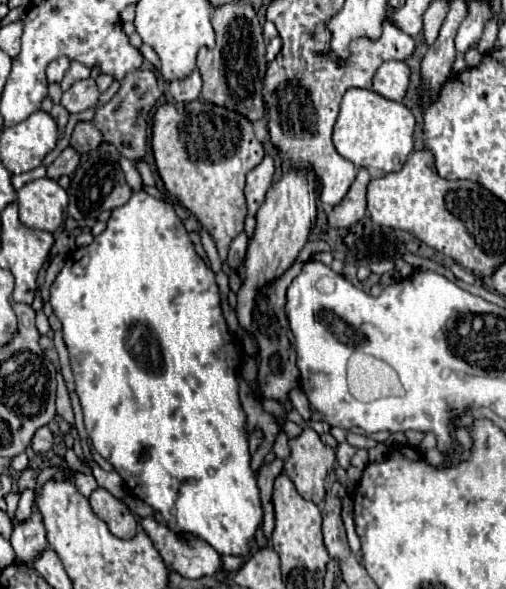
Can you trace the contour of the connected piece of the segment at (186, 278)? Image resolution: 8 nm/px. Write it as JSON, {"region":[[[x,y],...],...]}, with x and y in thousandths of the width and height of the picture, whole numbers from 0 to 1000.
{"region":[[[265,326],[261,336],[241,350],[241,353],[229,353],[213,374],[213,384],[209,390],[186,404],[186,411],[162,424],[150,424],[126,448],[126,455],[119,458],[115,472],[107,475],[107,482],[99,486],[99,516],[103,516],[103,526],[107,533],[115,537],[115,543],[123,547],[123,564],[126,564],[126,581],[134,587],[134,598],[138,598],[138,618],[142,618],[142,632],[146,632],[146,649],[150,649],[150,666],[154,666],[154,676],[158,676],[158,686],[162,686],[162,696],[166,696],[166,720],[182,720],[182,730],[174,733],[178,747],[182,747],[182,757],[190,761],[190,767],[225,791],[225,798],[241,808],[241,815],[249,818],[249,825],[277,846],[285,849],[289,856],[296,856],[308,869],[320,873],[320,879],[328,883],[332,896],[348,907],[360,907],[360,910],[383,910],[383,913],[395,913],[403,920],[411,920],[431,941],[447,944],[486,944],[494,937],[494,917],[502,913],[506,900],[518,893],[518,876],[522,876],[522,866],[518,866],[518,852],[514,852],[514,832],[510,832],[510,822],[506,822],[506,805],[502,798],[494,795],[494,764],[490,764],[490,733],[486,733],[486,699],[478,696],[478,686],[474,686],[474,672],[470,672],[470,635],[466,635],[466,615],[470,615],[470,598],[474,591],[458,581],[458,570],[451,564],[451,553],[447,553],[447,543],[439,537],[439,523],[435,523],[435,496],[431,496],[431,486],[423,479],[423,462],[411,455],[411,448],[387,431],[379,411],[375,411],[375,401],[364,387],[364,380],[356,377],[356,370],[348,367],[344,353],[304,333],[296,333],[292,326]]]}

